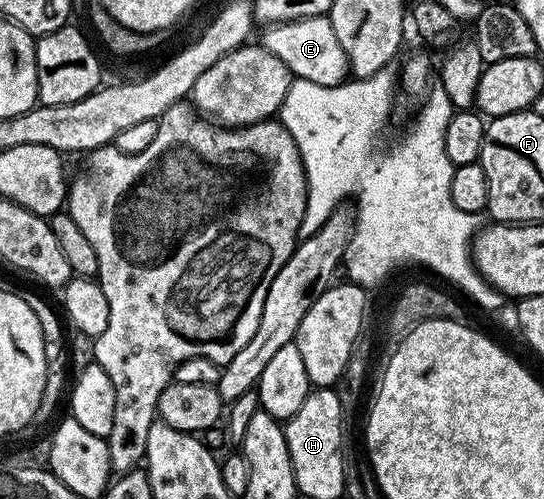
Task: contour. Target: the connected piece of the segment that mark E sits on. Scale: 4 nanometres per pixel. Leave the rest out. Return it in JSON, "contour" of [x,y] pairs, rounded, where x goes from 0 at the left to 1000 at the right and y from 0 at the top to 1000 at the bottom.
{"contour":[[[603,34],[551,36],[540,44],[513,44],[493,54],[478,90],[491,104],[513,112],[531,136],[540,156],[572,160],[579,168],[619,172],[643,154],[642,114],[631,104],[623,80],[616,72],[616,56]]]}

